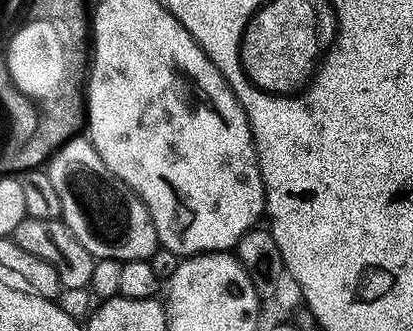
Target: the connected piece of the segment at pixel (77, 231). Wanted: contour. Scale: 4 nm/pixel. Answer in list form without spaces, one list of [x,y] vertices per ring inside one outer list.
[[[75,136],[63,146],[59,146],[58,151],[50,157],[48,173],[52,187],[56,188],[59,197],[61,221],[65,222],[66,227],[76,236],[76,240],[80,240],[80,244],[84,244],[84,248],[88,248],[88,252],[93,254],[95,259],[113,258],[119,263],[124,263],[128,260],[150,260],[155,257],[153,254],[160,250],[160,243],[150,213],[147,212],[145,204],[138,199],[138,195],[132,194],[111,172],[108,164],[100,160],[100,152],[96,152],[89,137]]]

